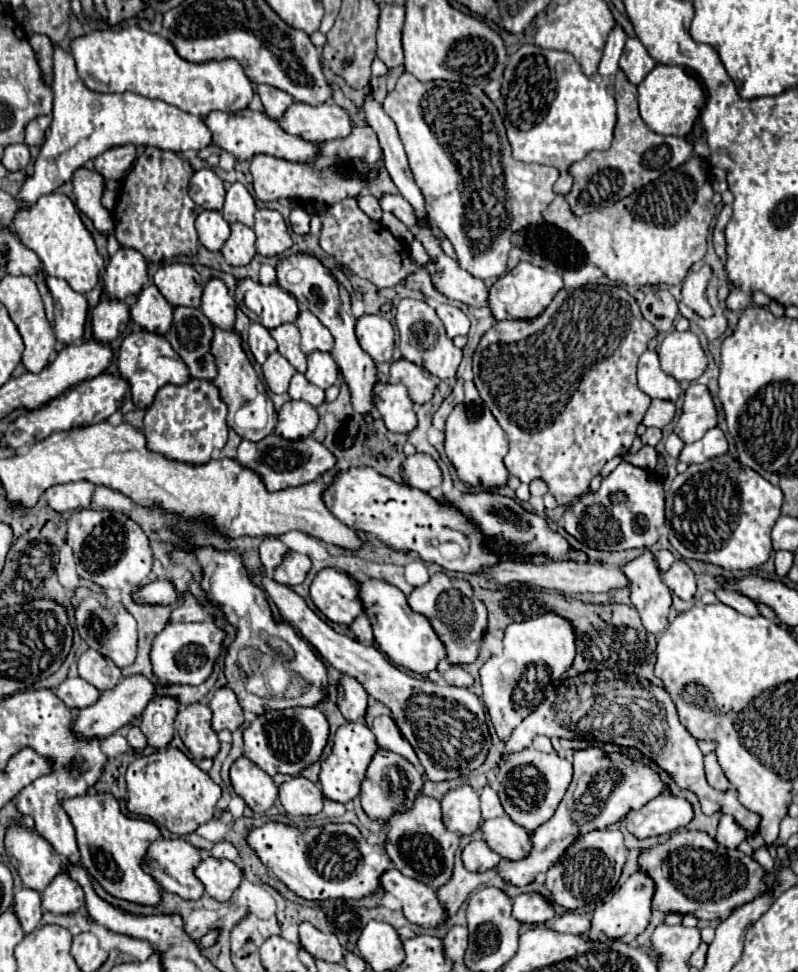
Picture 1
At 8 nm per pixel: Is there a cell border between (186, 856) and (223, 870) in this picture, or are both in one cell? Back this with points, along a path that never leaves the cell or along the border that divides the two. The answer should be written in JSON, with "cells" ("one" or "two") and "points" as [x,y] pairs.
{"cells":"two","points":[[202,861],[194,868],[193,873],[203,883],[205,897]]}

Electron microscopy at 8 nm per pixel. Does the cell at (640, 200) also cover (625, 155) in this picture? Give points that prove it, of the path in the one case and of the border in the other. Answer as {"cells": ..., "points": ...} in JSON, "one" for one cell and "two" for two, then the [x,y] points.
{"cells":"two","points":[[613,204],[618,203],[627,195],[638,191],[641,187],[648,185],[651,181],[656,181],[661,175]]}

